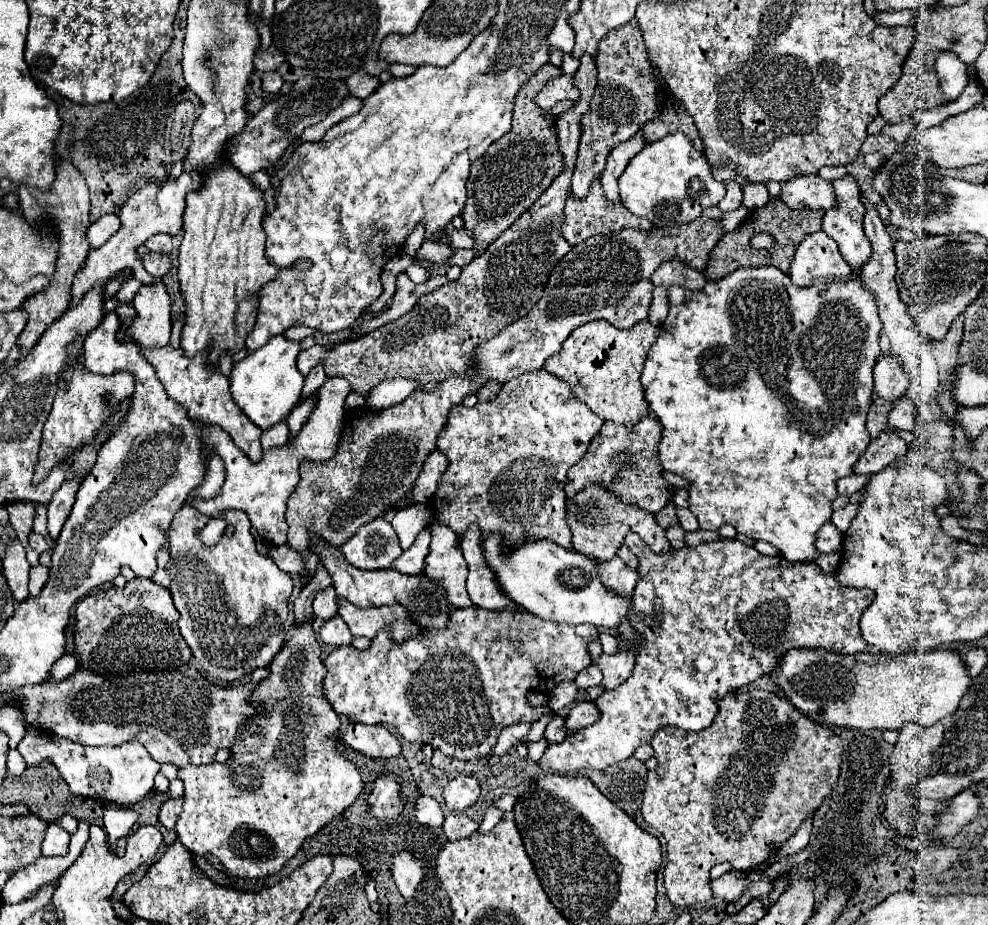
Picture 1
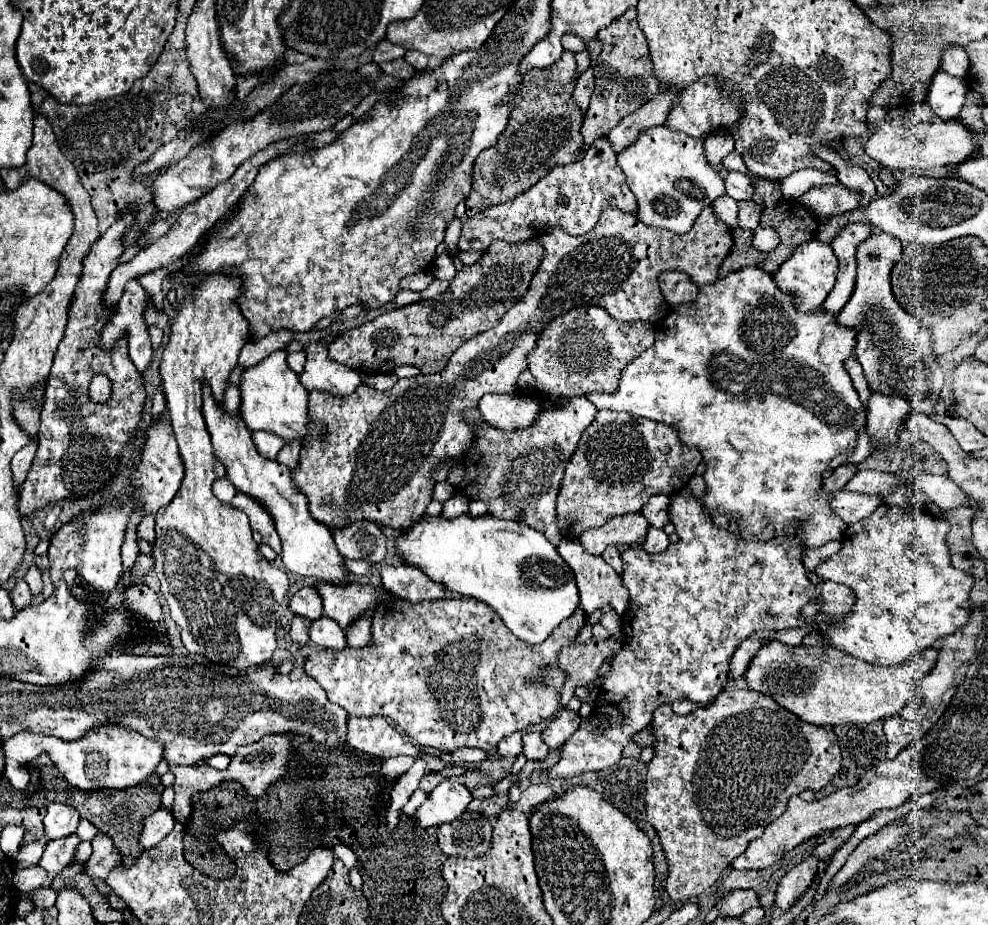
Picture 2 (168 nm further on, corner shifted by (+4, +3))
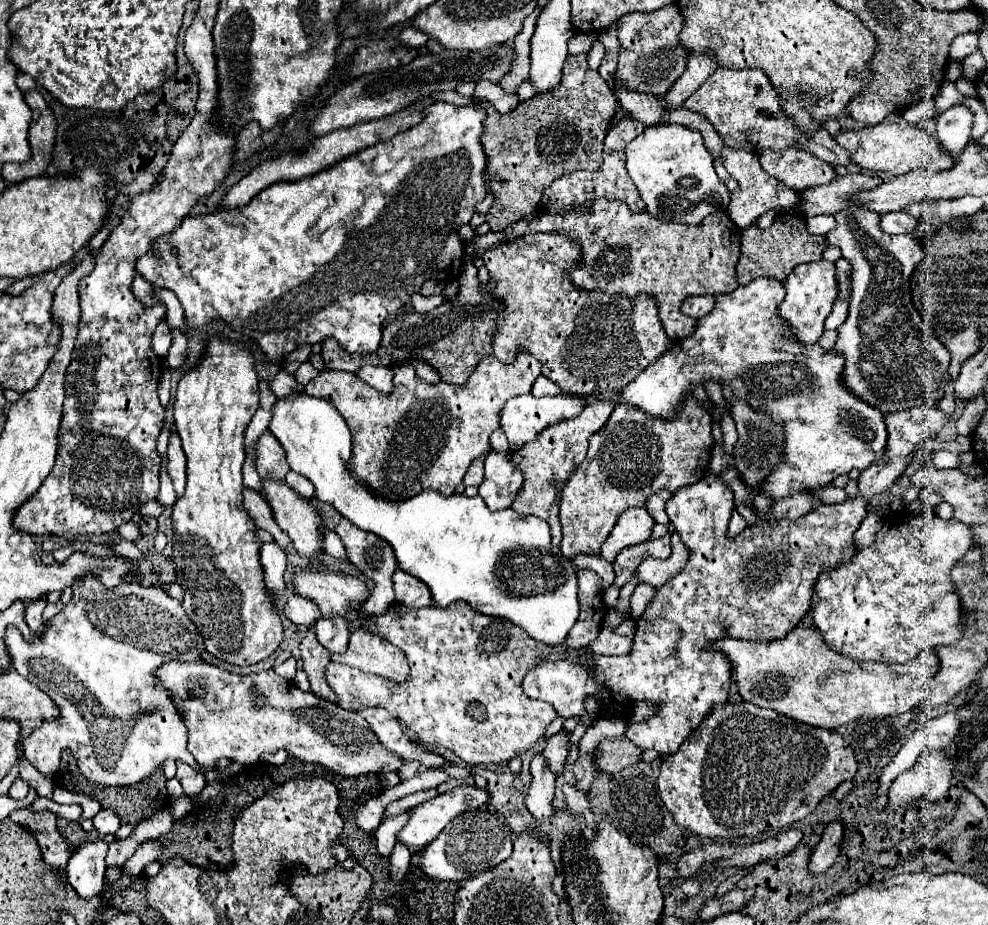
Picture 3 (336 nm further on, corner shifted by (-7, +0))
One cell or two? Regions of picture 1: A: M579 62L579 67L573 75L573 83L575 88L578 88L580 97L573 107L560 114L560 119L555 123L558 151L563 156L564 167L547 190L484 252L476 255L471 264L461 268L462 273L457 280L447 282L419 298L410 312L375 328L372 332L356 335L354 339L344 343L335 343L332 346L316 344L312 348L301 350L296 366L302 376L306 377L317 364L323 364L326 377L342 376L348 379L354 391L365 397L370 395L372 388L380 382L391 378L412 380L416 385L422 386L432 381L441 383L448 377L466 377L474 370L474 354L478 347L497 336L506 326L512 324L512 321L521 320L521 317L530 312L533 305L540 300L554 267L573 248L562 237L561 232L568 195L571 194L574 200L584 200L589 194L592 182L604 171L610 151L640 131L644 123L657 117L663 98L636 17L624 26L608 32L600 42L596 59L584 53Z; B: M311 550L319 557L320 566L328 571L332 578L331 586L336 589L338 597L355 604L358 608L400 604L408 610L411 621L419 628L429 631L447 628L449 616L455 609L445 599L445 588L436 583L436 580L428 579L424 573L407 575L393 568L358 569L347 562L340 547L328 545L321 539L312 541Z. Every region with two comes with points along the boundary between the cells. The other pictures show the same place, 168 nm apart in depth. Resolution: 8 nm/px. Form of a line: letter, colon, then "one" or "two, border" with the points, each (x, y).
A: two, border (595, 59), (596, 83), (587, 110), (580, 117), (580, 134), (570, 178), (570, 193)
B: one

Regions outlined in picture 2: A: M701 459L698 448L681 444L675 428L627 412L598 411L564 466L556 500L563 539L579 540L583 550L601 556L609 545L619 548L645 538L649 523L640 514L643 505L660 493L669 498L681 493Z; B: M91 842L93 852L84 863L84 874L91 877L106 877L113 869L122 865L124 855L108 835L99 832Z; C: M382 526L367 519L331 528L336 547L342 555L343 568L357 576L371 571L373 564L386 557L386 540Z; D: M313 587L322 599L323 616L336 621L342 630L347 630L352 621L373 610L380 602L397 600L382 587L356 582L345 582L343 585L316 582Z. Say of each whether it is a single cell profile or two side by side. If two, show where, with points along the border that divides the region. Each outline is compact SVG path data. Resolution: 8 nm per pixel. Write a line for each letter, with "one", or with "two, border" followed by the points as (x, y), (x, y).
A: two, border (639, 512), (625, 512), (612, 516), (601, 525), (586, 530), (579, 539)
B: one
C: two, border (343, 558), (363, 559), (373, 563)
D: one

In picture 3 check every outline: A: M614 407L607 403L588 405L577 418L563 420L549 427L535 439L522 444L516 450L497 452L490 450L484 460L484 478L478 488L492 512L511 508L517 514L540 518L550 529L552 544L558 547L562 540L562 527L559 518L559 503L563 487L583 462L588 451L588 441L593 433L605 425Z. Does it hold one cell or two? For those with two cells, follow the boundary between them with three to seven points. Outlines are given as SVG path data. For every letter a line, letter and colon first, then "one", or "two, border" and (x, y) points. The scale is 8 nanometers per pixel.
A: two, border (508, 452), (511, 462), (520, 472), (523, 479), (512, 499), (510, 507)

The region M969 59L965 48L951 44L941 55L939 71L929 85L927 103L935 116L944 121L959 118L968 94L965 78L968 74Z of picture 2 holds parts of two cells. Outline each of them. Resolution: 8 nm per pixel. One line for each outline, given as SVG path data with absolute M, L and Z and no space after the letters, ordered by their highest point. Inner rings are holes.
M951 44L941 55L939 70L954 75L955 77L966 78L969 69L969 59L965 48L958 44Z
M939 70L929 85L927 103L932 107L935 116L944 121L952 121L959 118L967 94L965 78Z

